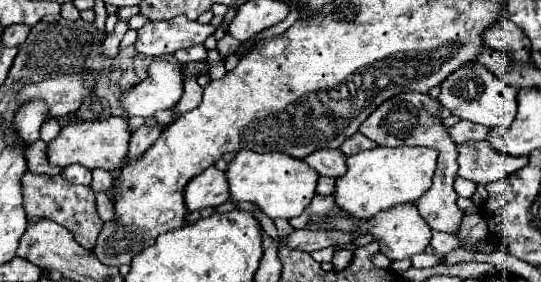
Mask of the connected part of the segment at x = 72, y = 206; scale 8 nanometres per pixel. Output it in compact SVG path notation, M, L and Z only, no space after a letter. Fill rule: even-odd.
M28 172L22 178L23 202L26 206L26 214L28 222L38 222L42 218L54 220L60 226L66 226L74 240L86 248L92 250L98 238L98 232L102 228L102 220L96 212L96 200L94 200L94 192L90 186L78 186L68 182L62 176L48 176L45 174L32 174Z

